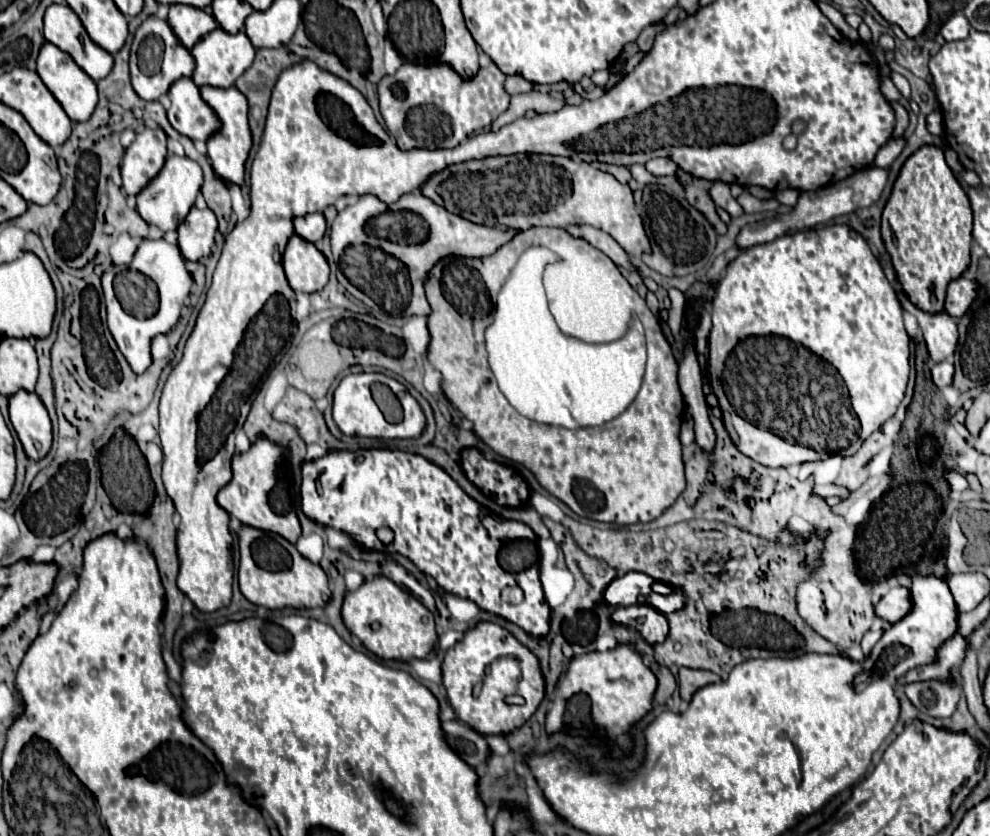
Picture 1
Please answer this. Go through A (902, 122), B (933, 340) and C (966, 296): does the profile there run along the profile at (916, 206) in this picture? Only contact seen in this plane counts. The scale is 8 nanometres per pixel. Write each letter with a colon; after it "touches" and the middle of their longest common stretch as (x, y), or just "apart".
A: apart
B: touches (929, 312)
C: touches (945, 291)

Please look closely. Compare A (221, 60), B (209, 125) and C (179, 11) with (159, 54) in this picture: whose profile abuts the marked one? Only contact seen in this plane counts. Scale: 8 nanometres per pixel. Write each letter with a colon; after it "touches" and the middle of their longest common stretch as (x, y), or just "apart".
A: touches (194, 61)
B: touches (174, 82)
C: touches (177, 36)

